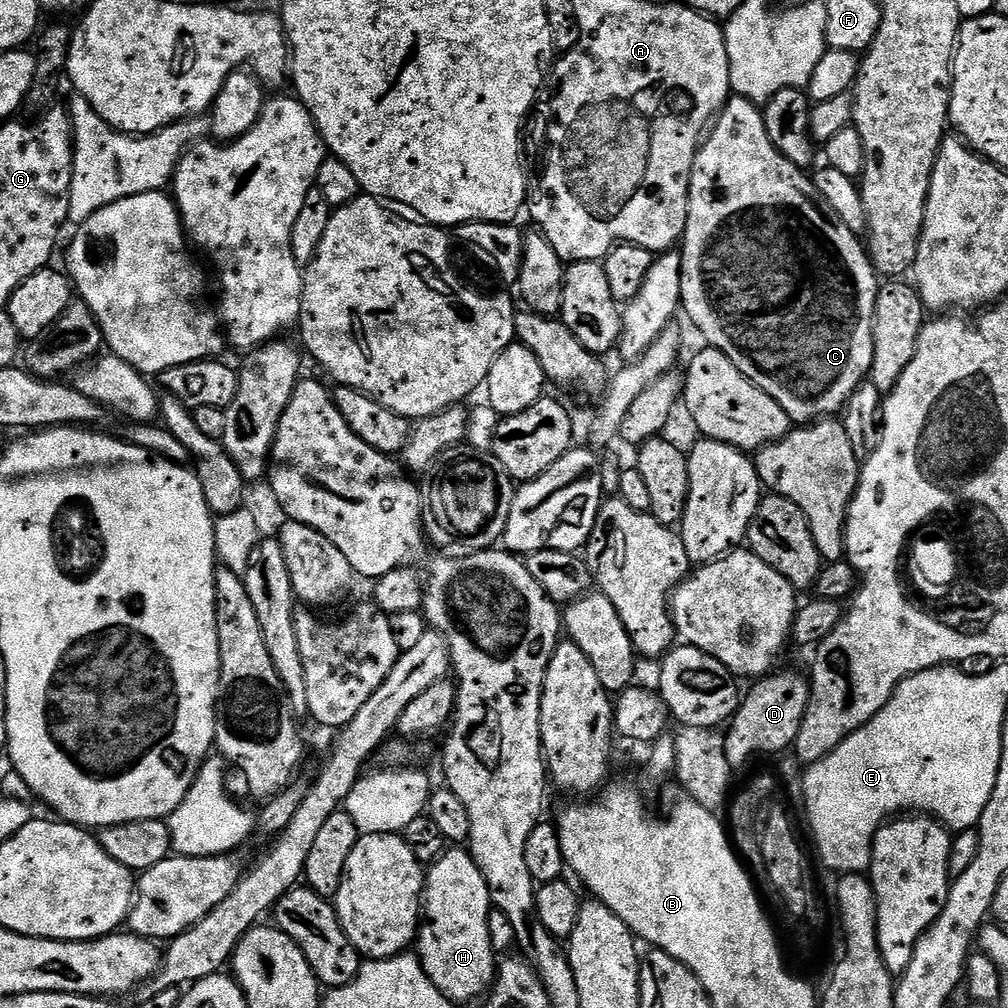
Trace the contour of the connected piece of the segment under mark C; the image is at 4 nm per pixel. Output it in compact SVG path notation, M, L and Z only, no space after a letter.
M733 95L711 125L692 167L688 187L688 221L682 237L683 288L680 295L683 311L688 311L693 326L708 339L707 343L726 354L726 358L730 358L730 362L734 362L734 366L738 366L738 370L742 370L742 374L746 374L746 378L754 382L754 386L770 394L770 398L774 398L774 402L778 402L778 406L786 410L788 417L800 426L821 418L835 417L866 380L874 358L874 306L878 287L878 273L872 267L872 257L861 237L852 232L850 226L842 222L842 218L838 218L836 211L816 189L815 183L804 176L807 176L805 169L794 166L777 150L774 142L770 142L763 111L746 97Z

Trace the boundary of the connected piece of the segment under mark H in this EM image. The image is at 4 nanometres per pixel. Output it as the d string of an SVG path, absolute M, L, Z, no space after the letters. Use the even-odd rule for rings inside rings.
M460 846L449 847L444 856L427 869L422 897L422 923L418 929L418 959L430 982L434 982L436 989L453 1002L476 1000L480 995L483 997L496 979L498 957L492 953L492 928L488 925L488 915L493 915L493 912L492 892L471 851Z

